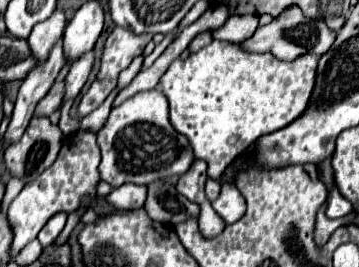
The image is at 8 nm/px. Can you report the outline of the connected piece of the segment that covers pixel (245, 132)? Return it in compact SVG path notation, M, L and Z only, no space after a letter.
M215 40L185 60L177 58L163 74L159 84L169 100L169 122L189 140L195 158L209 164L209 178L221 182L221 193L213 202L213 210L227 224L237 222L245 214L243 196L235 185L223 179L229 162L257 138L281 130L307 110L317 62L319 58L311 54L297 58L297 62L285 62L269 52L255 54L231 42Z

